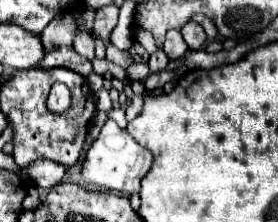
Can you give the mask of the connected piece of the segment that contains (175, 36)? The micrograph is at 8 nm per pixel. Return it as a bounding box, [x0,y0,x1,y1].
[162,30,188,60]

